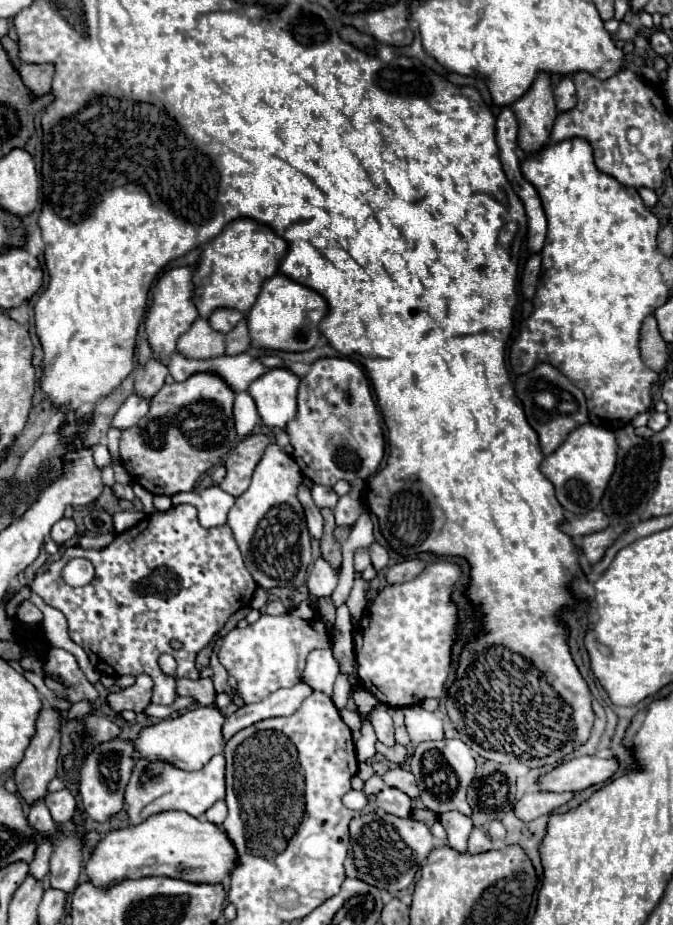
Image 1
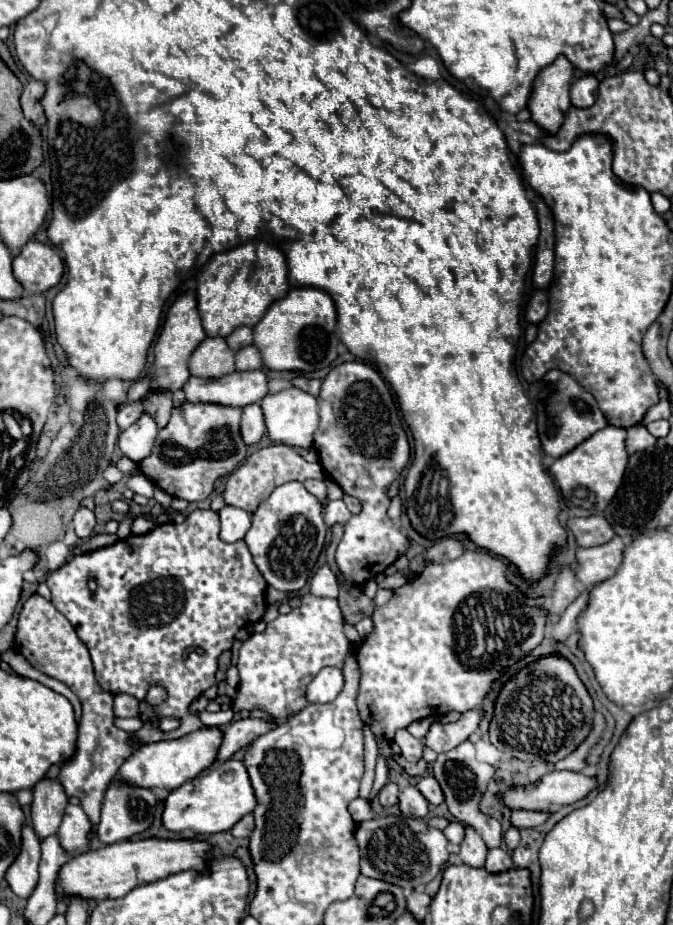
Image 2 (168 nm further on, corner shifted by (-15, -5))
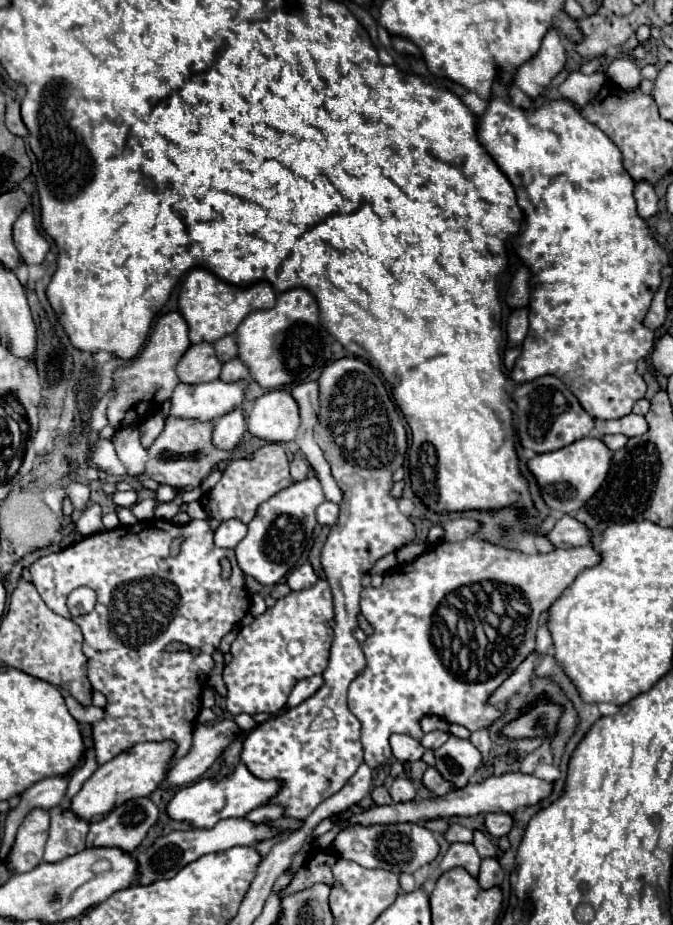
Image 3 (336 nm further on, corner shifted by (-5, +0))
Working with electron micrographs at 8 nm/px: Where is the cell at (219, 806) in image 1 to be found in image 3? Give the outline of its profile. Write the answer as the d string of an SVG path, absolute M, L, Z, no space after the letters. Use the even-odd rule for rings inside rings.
M260 806L252 812L248 812L244 818L254 824L268 824L268 822L282 818L282 808L280 806Z

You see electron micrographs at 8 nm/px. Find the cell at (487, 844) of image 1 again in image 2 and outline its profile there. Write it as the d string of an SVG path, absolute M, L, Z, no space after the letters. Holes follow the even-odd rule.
M490 849L484 869L488 873L502 873L502 871L512 871L514 865L512 865L510 855L504 849Z

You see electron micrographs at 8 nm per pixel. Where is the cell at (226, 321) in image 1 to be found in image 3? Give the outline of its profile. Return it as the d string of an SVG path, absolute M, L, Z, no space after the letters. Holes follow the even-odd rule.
M232 334L216 340L214 348L216 348L216 356L218 356L220 362L228 362L228 360L238 356L238 346L236 346L236 340L234 340Z

